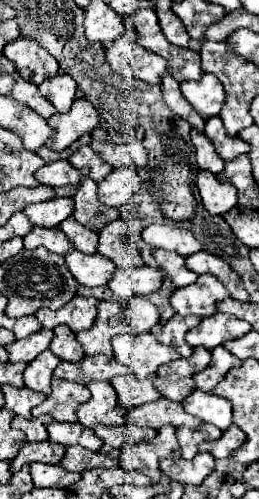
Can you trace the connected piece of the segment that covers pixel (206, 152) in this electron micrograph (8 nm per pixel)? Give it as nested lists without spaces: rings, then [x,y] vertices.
[[[191,129],[191,141],[195,145],[195,157],[197,157],[199,169],[209,171],[213,175],[219,175],[223,171],[225,161],[219,157],[213,143],[203,133],[199,133],[197,129]]]

